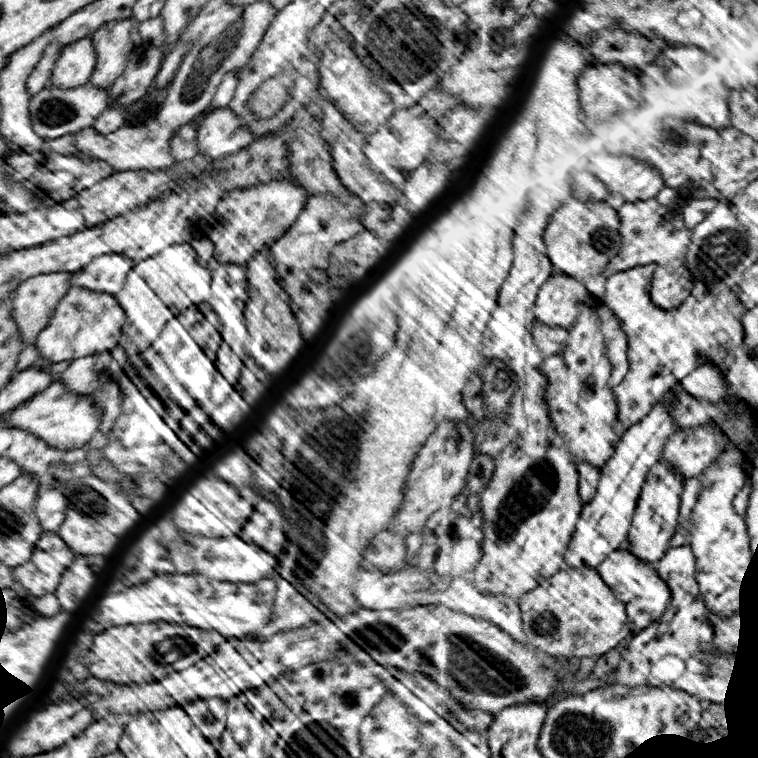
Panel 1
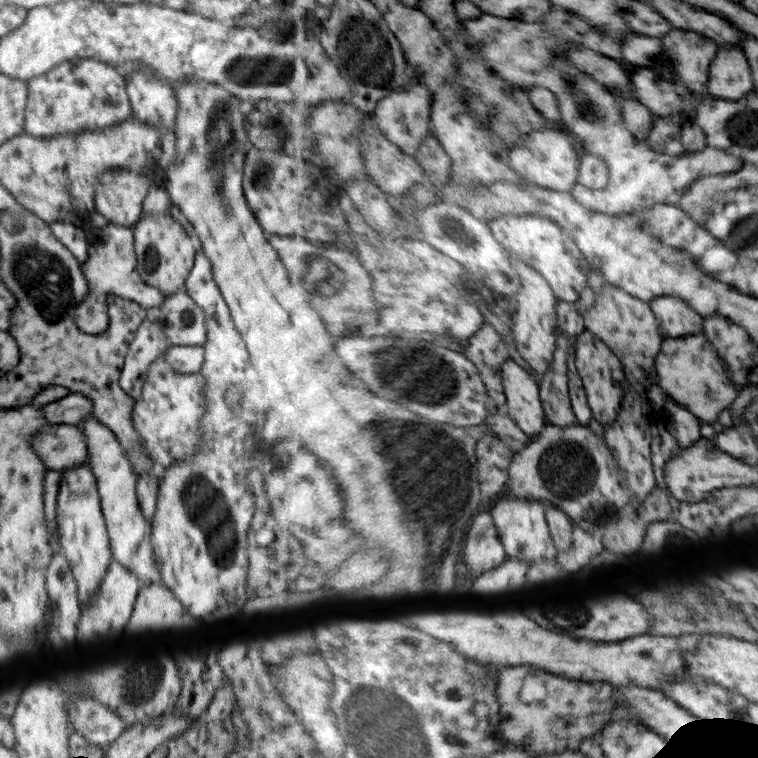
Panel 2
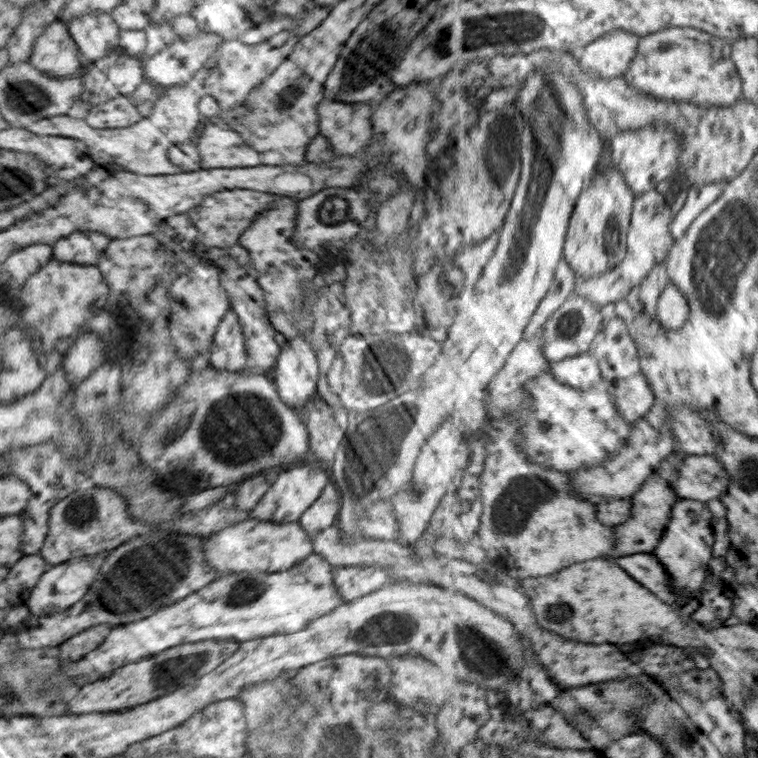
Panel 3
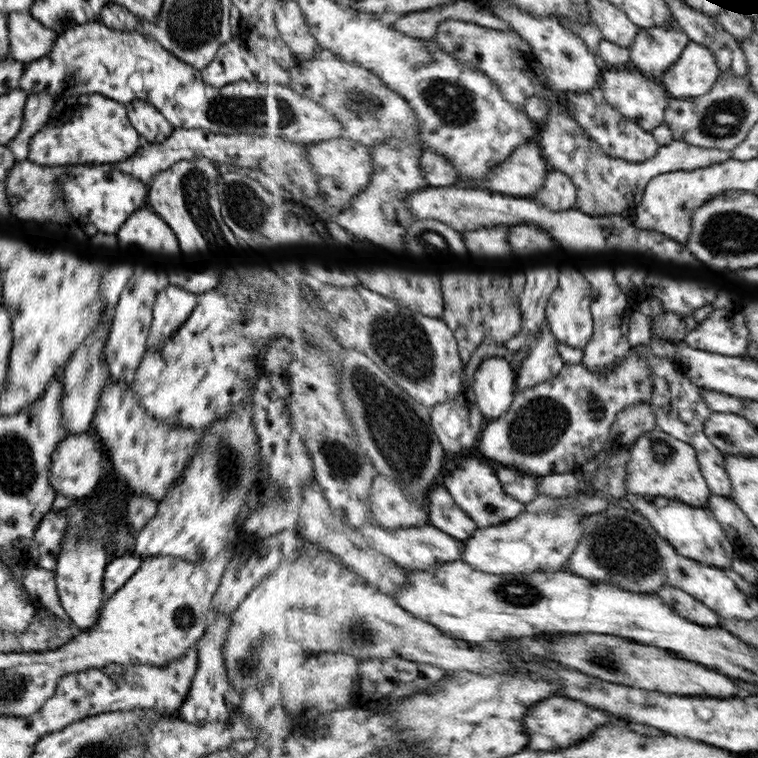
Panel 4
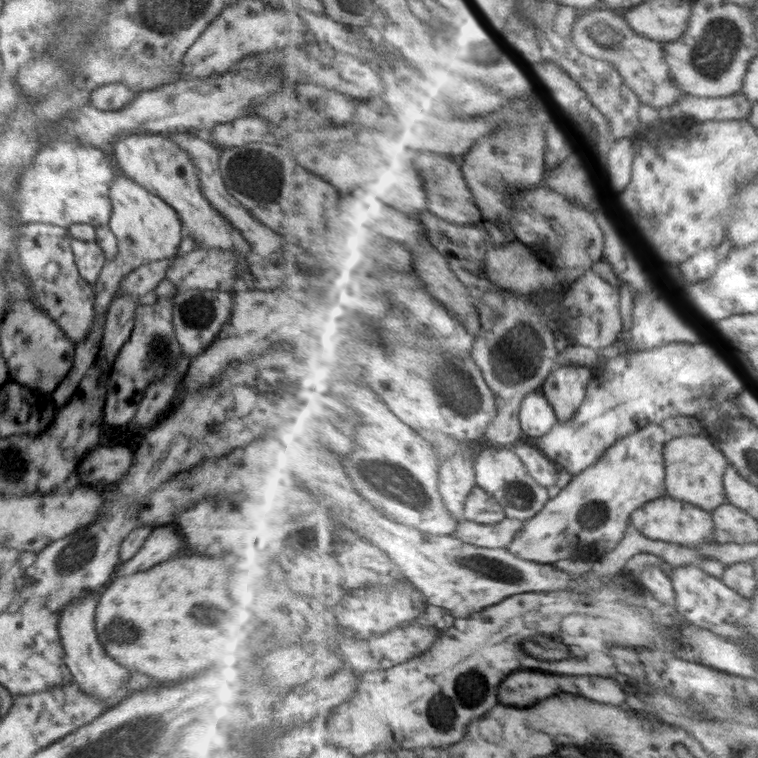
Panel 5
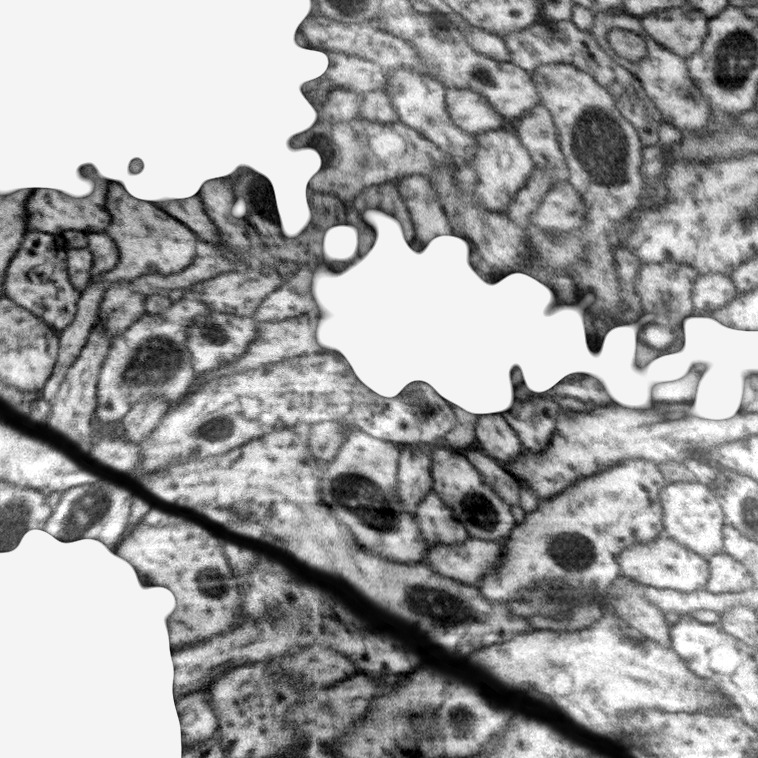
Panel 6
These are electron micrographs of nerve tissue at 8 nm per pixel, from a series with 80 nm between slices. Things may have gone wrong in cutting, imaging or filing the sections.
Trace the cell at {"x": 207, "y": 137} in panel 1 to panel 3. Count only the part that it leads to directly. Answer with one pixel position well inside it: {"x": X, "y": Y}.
{"x": 220, "y": 148}

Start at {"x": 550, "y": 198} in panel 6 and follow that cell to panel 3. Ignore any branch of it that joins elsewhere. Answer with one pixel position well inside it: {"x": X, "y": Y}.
{"x": 222, "y": 214}

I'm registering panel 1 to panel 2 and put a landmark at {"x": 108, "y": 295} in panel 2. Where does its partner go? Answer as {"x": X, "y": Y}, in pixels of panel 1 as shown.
{"x": 651, "y": 265}

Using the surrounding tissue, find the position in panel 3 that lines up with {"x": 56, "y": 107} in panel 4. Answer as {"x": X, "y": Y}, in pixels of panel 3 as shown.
{"x": 722, "y": 44}

